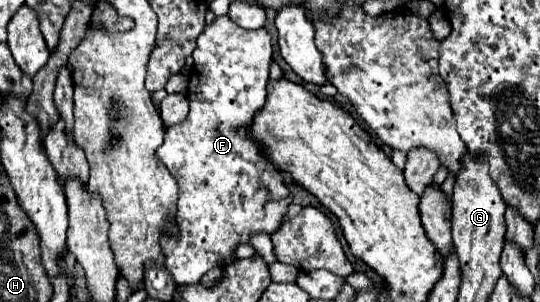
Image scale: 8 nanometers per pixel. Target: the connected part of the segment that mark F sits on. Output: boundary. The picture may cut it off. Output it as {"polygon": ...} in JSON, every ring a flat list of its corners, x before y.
{"polygon":[[227,16,215,18,205,26,193,50,195,66,189,80,189,116,173,126,167,126,165,142,157,148,157,158,167,166,177,180,181,194,177,202,179,240,163,244,165,268,177,284,197,284,203,274,218,267,225,267,237,260,235,250,241,244,251,244,253,234,273,234,289,212,293,196,285,186,283,172,263,152,263,146,253,138,251,126,259,108,267,100,269,66,273,62,273,46,267,30,243,30]]}

